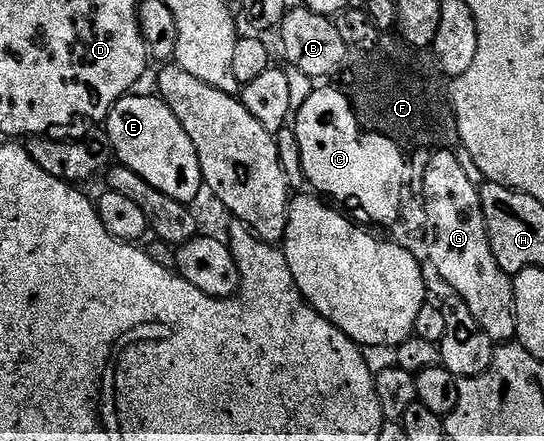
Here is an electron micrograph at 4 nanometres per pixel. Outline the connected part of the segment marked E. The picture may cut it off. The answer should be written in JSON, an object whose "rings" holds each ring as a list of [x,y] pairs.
{"rings":[[[137,93],[120,98],[103,123],[103,129],[109,133],[107,142],[113,148],[116,161],[143,176],[143,180],[147,180],[151,188],[159,188],[163,196],[193,204],[201,190],[203,194],[203,179],[191,136],[183,132],[183,124],[175,120],[175,112],[171,112],[169,105],[162,102],[160,97],[148,98],[145,94]]]}

